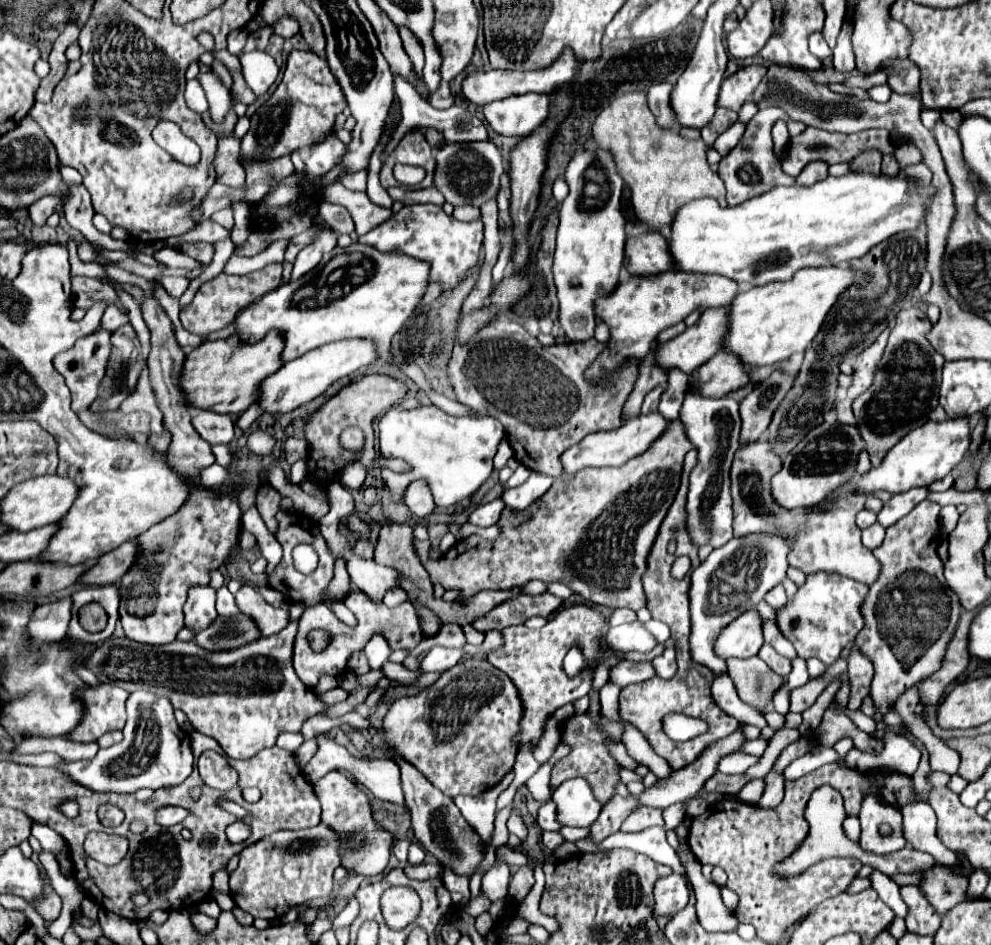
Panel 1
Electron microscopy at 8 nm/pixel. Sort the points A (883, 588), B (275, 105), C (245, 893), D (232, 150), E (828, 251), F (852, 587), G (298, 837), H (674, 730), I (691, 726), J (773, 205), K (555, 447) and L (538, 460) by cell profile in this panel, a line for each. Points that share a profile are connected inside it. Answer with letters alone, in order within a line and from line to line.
A
B
C G
D
E J
F
H I
K L

